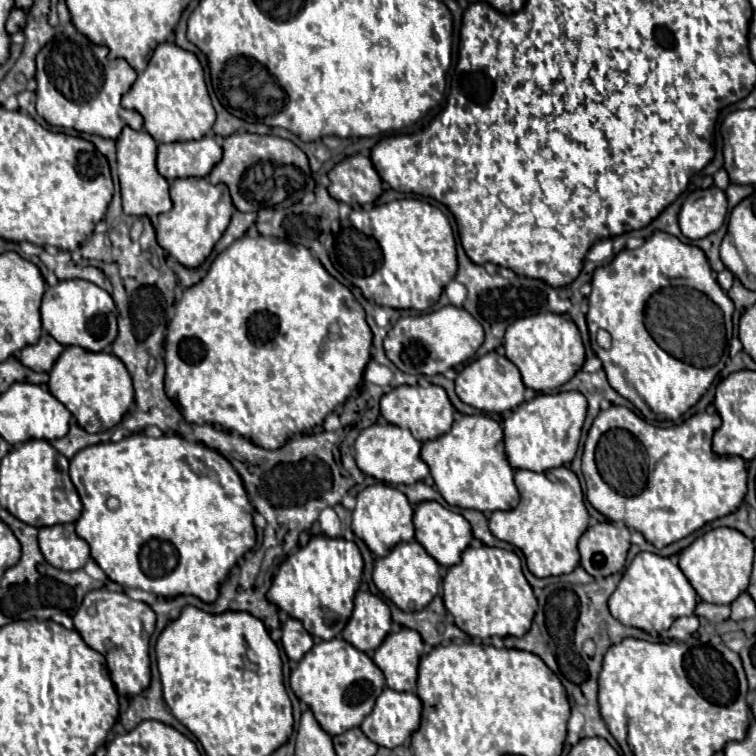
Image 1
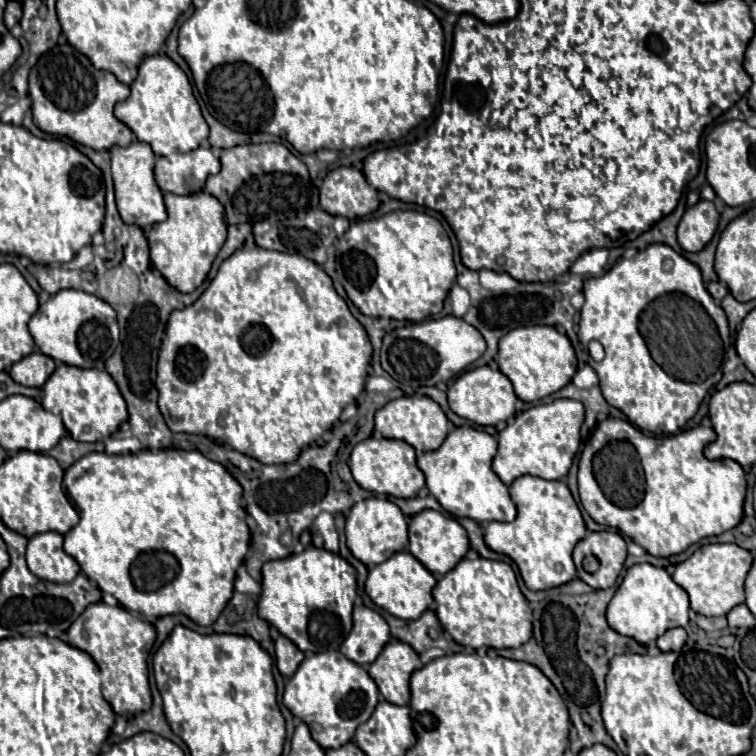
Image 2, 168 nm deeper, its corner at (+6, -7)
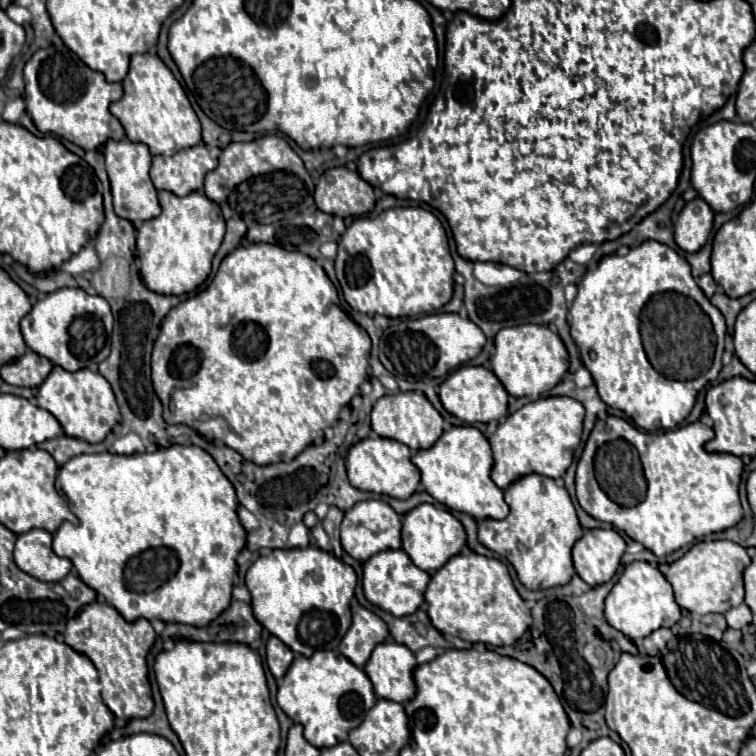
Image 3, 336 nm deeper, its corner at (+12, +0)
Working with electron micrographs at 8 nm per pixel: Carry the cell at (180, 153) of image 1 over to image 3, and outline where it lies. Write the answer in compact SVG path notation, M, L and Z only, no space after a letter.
M200 143L180 149L170 157L156 155L152 159L150 177L156 189L166 189L182 197L192 191L202 191L204 175L216 165L218 161L212 159L208 155L208 149Z

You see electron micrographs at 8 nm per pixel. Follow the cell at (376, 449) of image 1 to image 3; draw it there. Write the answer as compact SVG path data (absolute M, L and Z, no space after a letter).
M370 435L350 447L348 457L346 457L348 479L358 489L380 493L380 495L390 495L396 499L408 499L420 483L420 471L410 461L410 457L412 457L412 451L404 443Z

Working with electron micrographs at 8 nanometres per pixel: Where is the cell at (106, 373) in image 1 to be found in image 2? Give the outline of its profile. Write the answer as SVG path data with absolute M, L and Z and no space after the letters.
M60 364L42 388L42 406L62 418L70 436L78 442L98 442L112 436L128 420L126 402L108 372Z

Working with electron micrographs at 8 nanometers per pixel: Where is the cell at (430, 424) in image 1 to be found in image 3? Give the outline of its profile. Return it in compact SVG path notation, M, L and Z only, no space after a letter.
M408 391L408 393L384 395L382 399L376 401L376 405L372 409L372 429L380 437L394 439L394 441L408 445L414 453L418 449L428 449L438 441L438 437L442 435L442 429L444 429L444 419L434 409L434 405L426 399L424 393Z

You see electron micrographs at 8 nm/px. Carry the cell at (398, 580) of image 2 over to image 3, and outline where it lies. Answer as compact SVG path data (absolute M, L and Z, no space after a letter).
M386 549L380 551L376 555L372 555L366 563L364 563L364 577L362 577L362 587L364 587L364 595L370 603L378 605L380 609L402 617L402 615L410 615L414 613L422 601L424 601L424 589L430 581L430 575L422 569L418 569L410 557L398 549Z

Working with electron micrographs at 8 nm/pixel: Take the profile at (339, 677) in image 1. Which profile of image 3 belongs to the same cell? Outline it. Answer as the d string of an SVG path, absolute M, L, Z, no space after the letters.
M330 649L316 651L312 657L296 655L288 673L280 681L276 699L290 719L302 723L304 737L318 749L346 741L348 731L360 725L368 709L376 703L372 683L364 669L356 667L340 651Z

